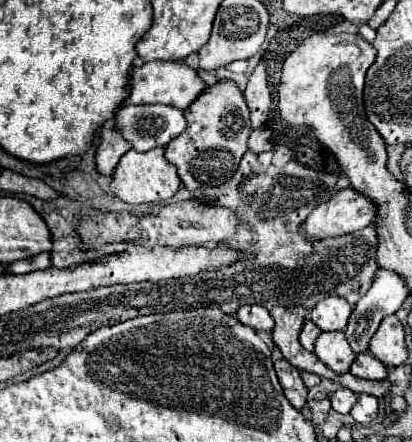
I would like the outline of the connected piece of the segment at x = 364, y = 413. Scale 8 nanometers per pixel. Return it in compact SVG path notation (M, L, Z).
M359 394L359 400L353 406L351 416L359 426L369 426L377 418L377 412L379 412L377 398L369 396L369 394Z

